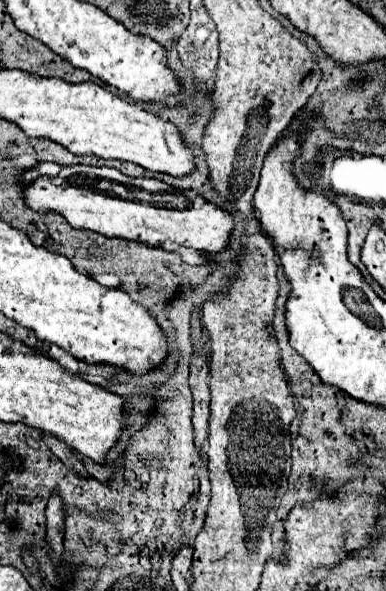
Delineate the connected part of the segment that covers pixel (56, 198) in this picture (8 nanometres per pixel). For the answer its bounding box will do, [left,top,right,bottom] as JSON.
[23,165,233,253]

